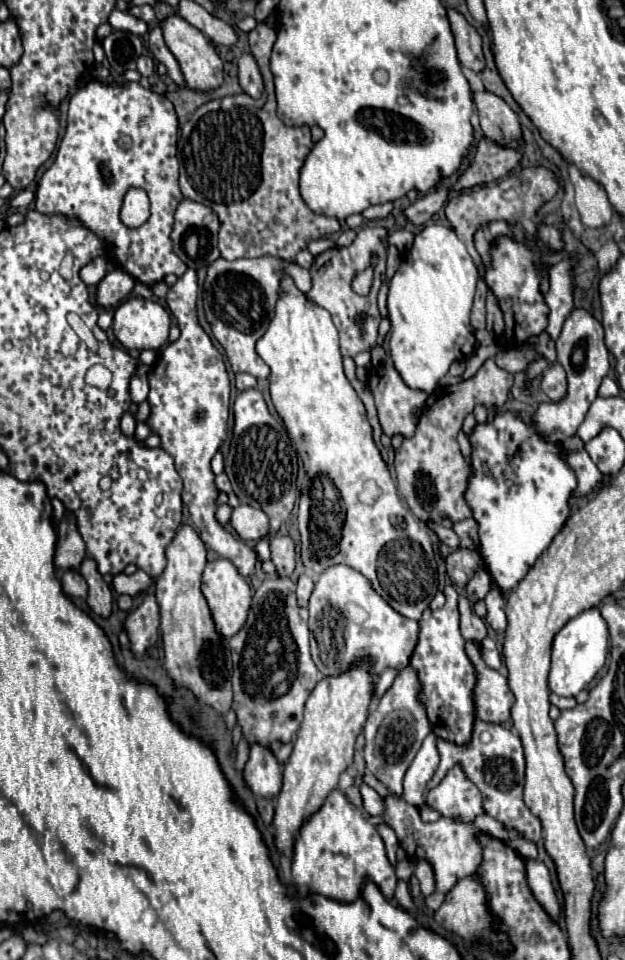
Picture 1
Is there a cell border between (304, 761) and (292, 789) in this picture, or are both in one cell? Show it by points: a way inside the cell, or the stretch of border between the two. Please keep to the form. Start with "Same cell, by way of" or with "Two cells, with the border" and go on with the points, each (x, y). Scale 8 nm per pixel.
Same cell, by way of (300, 788)

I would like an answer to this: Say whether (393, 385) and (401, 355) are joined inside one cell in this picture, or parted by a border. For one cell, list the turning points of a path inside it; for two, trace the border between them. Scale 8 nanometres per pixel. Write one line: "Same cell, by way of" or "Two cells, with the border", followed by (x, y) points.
Two cells, with the border (389, 362), (394, 365), (399, 376), (401, 376), (403, 382), (409, 388), (426, 392), (428, 395)

